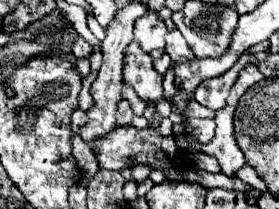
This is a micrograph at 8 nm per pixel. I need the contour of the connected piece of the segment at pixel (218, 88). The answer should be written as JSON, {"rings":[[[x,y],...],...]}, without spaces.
{"rings":[[[246,52],[246,54],[242,54],[242,56],[238,58],[238,62],[236,62],[230,70],[226,70],[224,74],[220,74],[220,76],[216,76],[216,78],[210,78],[210,80],[202,82],[202,84],[196,88],[194,98],[196,98],[202,106],[212,108],[212,110],[220,110],[222,106],[226,106],[226,98],[228,98],[228,94],[230,94],[230,90],[232,90],[236,78],[238,78],[240,70],[248,64],[248,58],[250,58],[250,54]]]}

